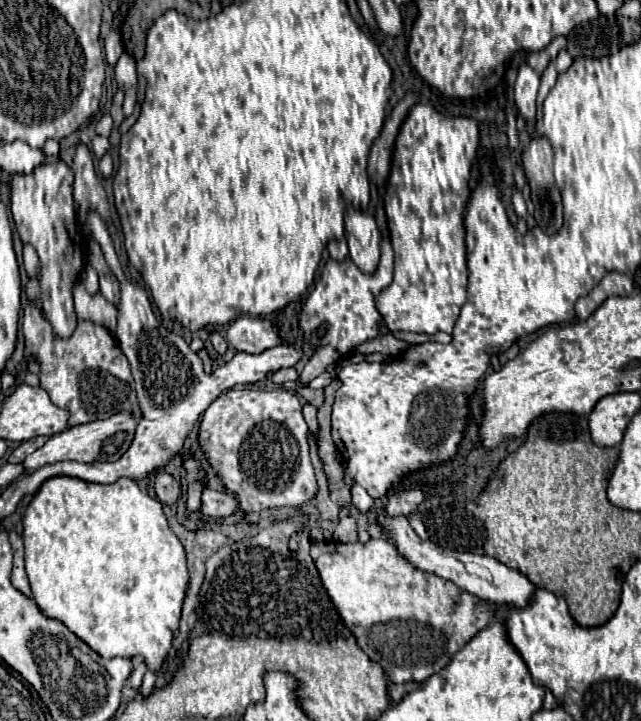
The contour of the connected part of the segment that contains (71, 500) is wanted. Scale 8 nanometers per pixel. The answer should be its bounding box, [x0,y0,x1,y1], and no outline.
[22,476,188,670]

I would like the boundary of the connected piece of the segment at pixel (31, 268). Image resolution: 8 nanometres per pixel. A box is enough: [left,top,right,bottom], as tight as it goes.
[24,244,38,276]

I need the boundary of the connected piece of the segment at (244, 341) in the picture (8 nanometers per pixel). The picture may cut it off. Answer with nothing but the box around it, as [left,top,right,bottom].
[226,315,280,354]

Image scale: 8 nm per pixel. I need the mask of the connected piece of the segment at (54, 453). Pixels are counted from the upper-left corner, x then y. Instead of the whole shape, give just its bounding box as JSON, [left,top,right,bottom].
[24,412,136,472]

